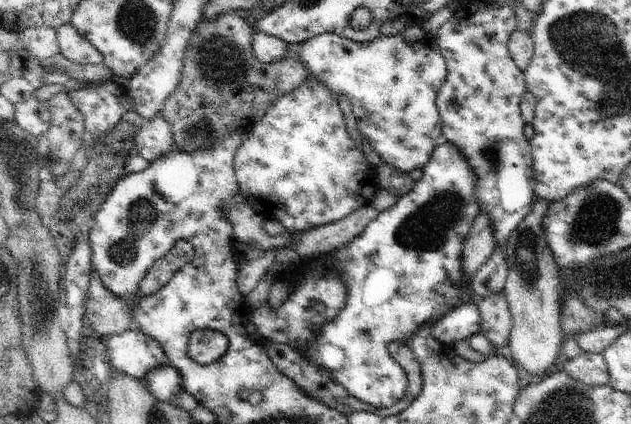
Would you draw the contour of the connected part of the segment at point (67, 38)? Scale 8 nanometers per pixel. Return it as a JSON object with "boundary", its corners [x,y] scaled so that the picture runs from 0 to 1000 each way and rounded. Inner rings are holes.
{"boundary":[[[108,54],[90,71],[95,134],[120,151],[165,151],[163,132]]]}

